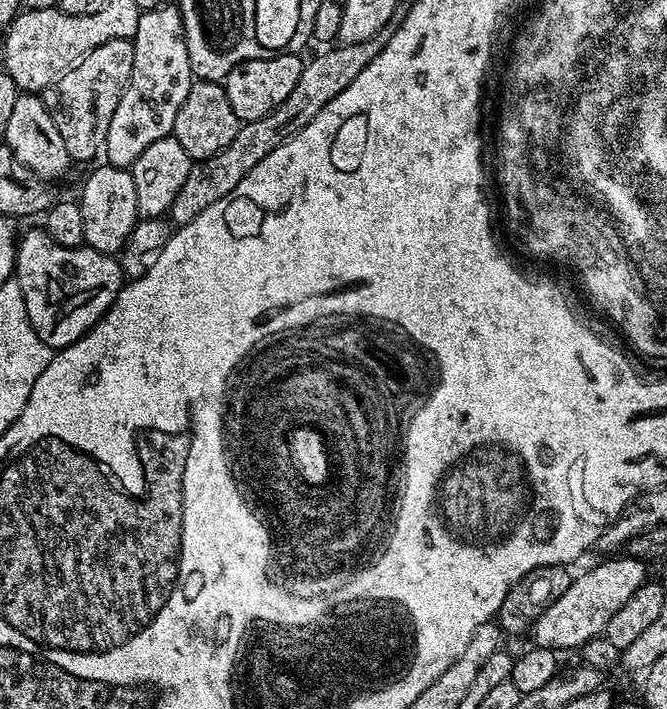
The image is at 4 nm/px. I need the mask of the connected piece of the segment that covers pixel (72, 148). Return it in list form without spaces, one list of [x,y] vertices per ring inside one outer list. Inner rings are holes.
[[[111,40],[106,46],[98,46],[70,74],[62,74],[58,82],[45,88],[42,99],[62,134],[72,162],[92,160],[104,152],[106,134],[110,130],[110,118],[118,110],[118,102],[124,93],[128,79],[132,77],[134,66],[134,46],[131,40]]]

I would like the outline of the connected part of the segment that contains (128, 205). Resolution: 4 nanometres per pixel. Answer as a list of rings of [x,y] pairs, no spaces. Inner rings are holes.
[[[103,166],[96,168],[84,180],[84,189],[78,195],[78,203],[82,210],[82,223],[86,234],[84,244],[96,252],[116,254],[121,251],[134,230],[140,211],[138,198],[134,194],[134,178],[127,168]]]

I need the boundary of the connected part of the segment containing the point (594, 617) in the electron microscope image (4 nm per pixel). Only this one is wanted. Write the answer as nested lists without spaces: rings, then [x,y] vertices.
[[[627,554],[617,555],[615,558],[604,558],[601,564],[593,566],[589,572],[577,575],[572,585],[538,618],[530,633],[531,643],[537,648],[574,648],[580,650],[591,639],[599,637],[604,631],[606,622],[626,606],[630,594],[638,590],[638,586],[646,583],[644,576],[645,561],[636,560]]]

